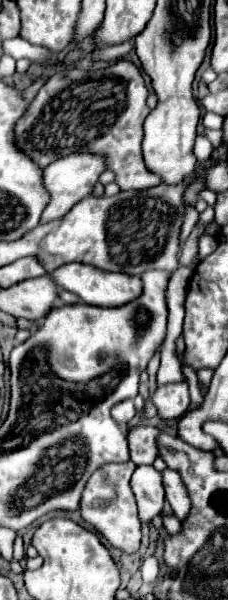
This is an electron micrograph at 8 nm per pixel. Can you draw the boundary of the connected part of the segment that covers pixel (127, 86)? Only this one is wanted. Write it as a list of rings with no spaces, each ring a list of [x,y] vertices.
[[[120,60],[114,66],[110,66],[104,72],[94,74],[82,74],[84,78],[78,78],[78,70],[68,70],[64,74],[54,74],[36,94],[32,100],[26,116],[16,124],[16,144],[20,150],[24,150],[40,168],[46,168],[54,158],[68,156],[72,152],[98,152],[106,154],[108,168],[116,174],[116,184],[122,190],[144,190],[158,186],[160,180],[154,176],[144,160],[142,160],[142,138],[144,138],[144,120],[150,114],[150,108],[146,104],[148,100],[148,88],[144,84],[144,78],[140,70],[130,60]]]

